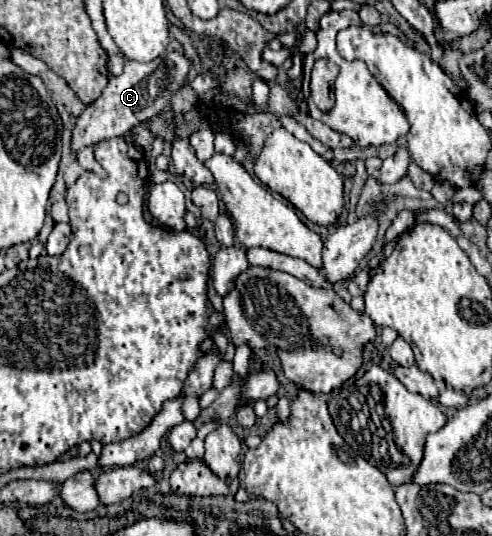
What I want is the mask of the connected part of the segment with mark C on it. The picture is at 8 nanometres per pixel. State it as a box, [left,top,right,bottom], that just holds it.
[72,52,190,152]

